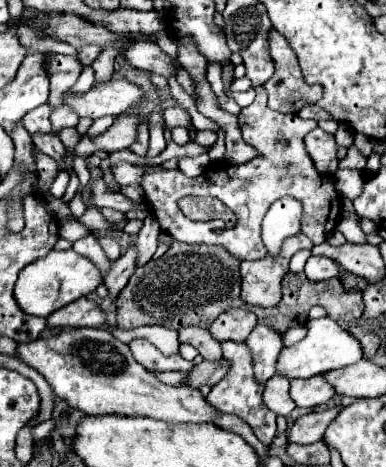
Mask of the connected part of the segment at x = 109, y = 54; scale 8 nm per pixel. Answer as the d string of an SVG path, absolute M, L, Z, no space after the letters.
M111 46L111 48L103 48L103 52L99 54L99 58L91 64L93 72L95 72L95 82L107 82L113 76L113 64L115 64L115 56L119 54L119 46Z

